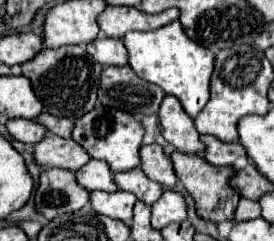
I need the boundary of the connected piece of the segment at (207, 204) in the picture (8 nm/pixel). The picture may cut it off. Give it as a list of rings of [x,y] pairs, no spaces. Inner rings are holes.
[[[173,152],[171,162],[173,162],[175,176],[185,186],[187,194],[195,200],[195,210],[197,210],[199,218],[213,222],[213,224],[219,224],[223,220],[233,220],[237,202],[239,202],[239,194],[235,194],[235,190],[231,190],[231,186],[227,186],[227,174],[231,174],[231,168],[207,166],[207,162],[203,162],[201,156],[189,156],[189,154],[181,154],[181,152]]]

